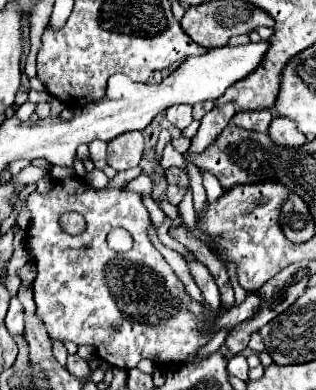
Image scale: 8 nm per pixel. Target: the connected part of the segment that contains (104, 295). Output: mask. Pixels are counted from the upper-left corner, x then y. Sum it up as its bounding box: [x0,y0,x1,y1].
[26,176,260,370]

